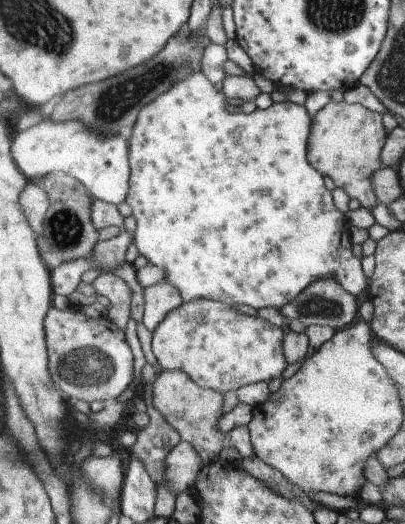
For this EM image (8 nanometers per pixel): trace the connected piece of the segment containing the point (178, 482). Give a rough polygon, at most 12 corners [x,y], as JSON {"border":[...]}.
{"border":[[181,440],[165,465],[177,496],[194,492],[204,465],[197,448]]}

